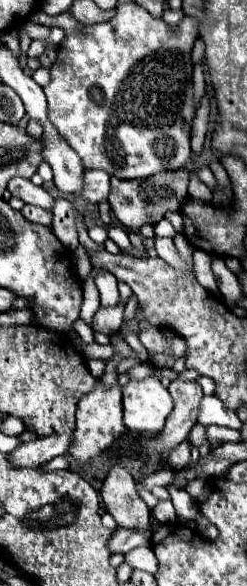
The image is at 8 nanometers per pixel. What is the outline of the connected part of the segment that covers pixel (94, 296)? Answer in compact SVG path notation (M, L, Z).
M92 267L92 271L86 281L83 282L83 302L80 310L80 318L88 325L91 323L95 312L100 307L99 291L95 285L93 275L100 267Z

